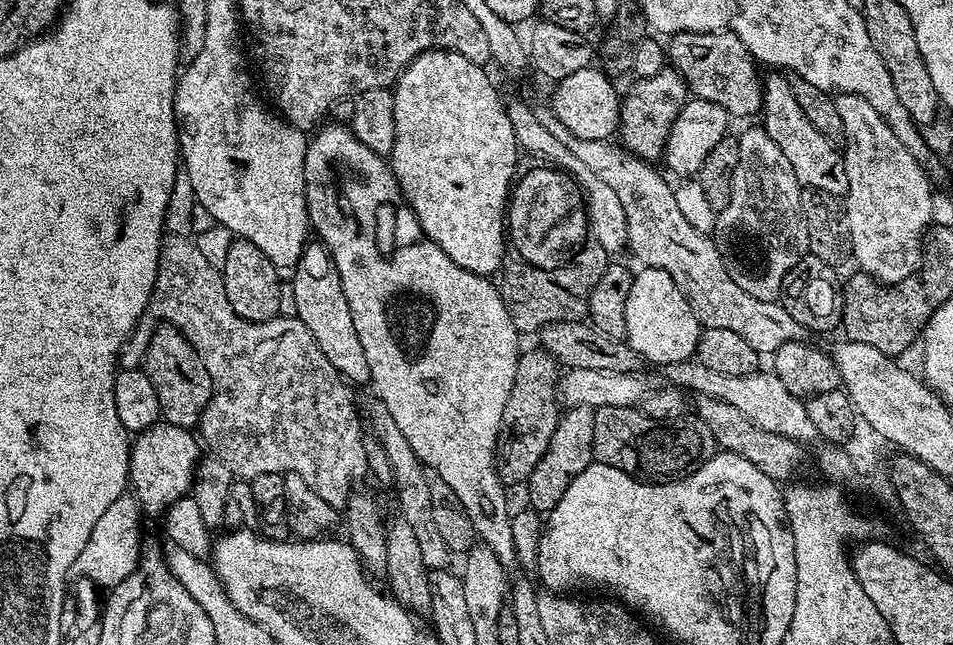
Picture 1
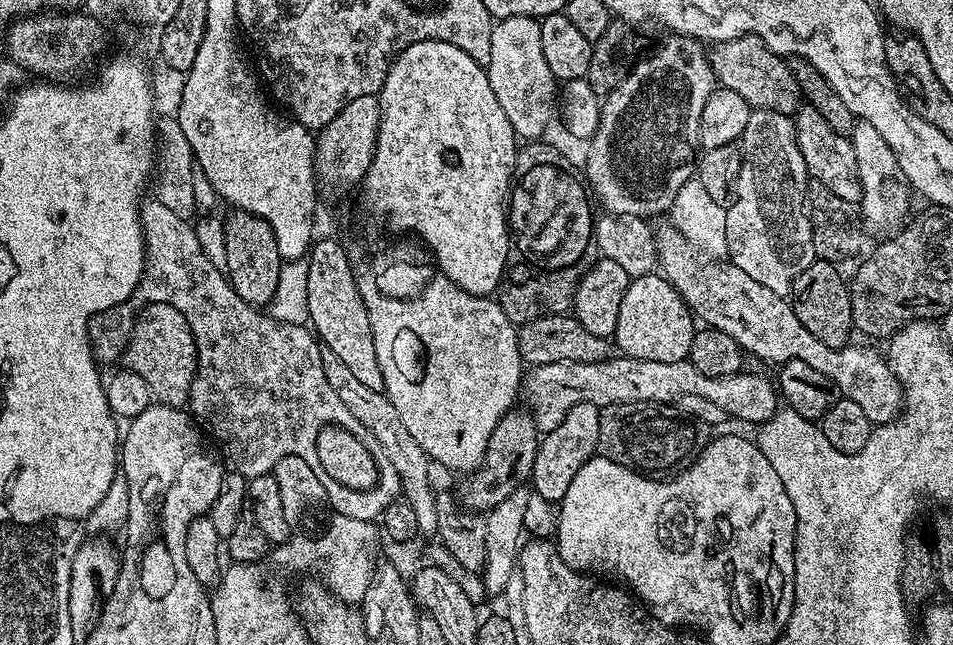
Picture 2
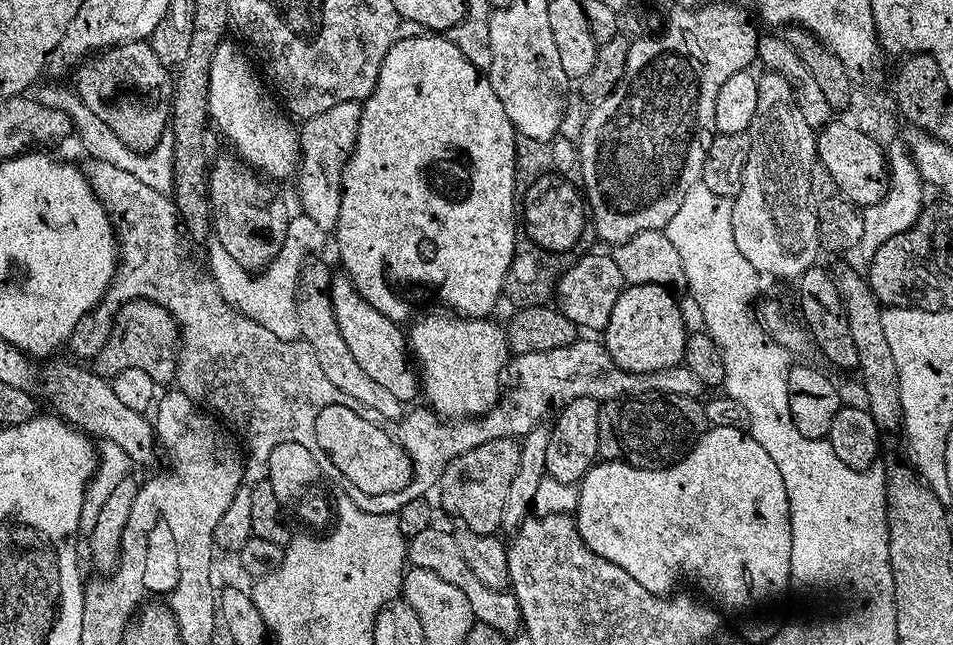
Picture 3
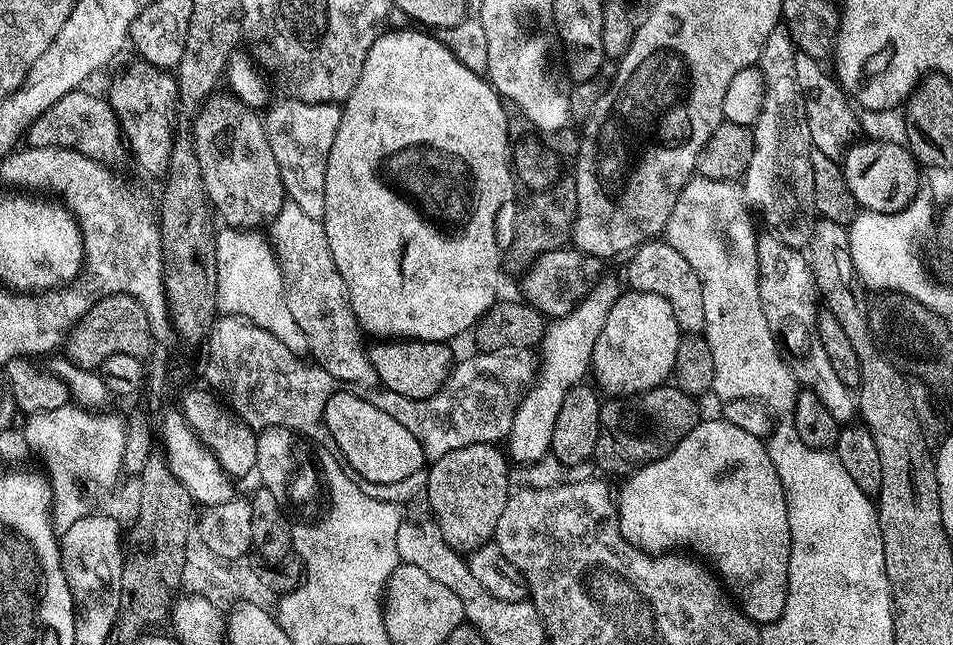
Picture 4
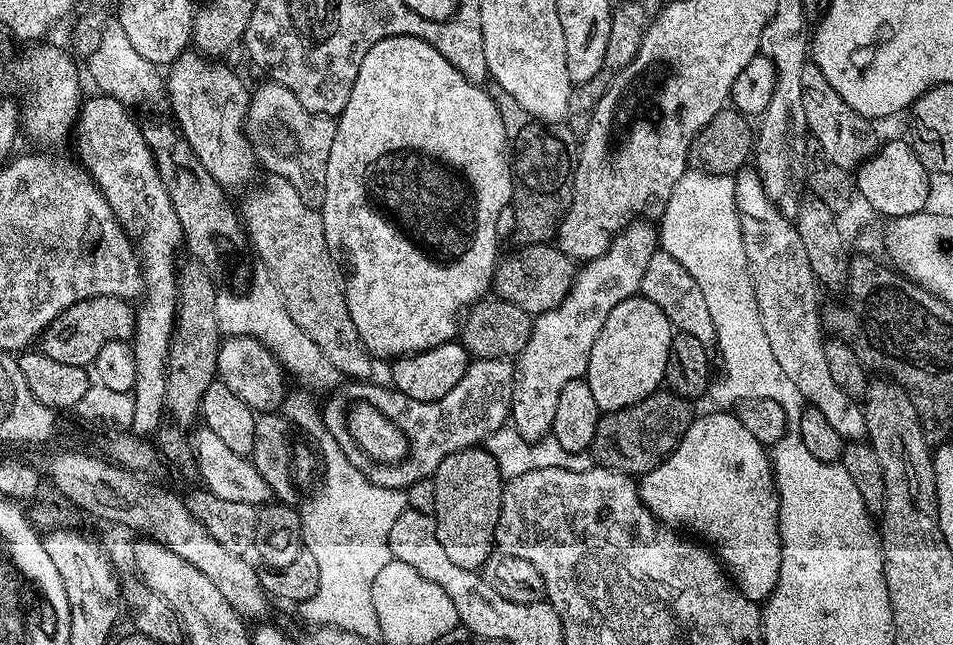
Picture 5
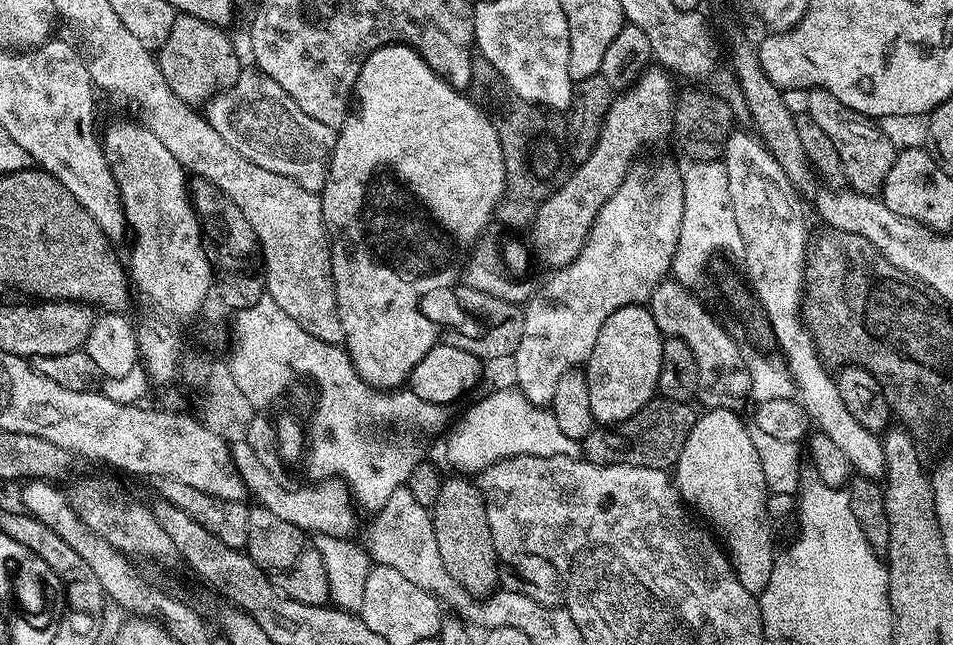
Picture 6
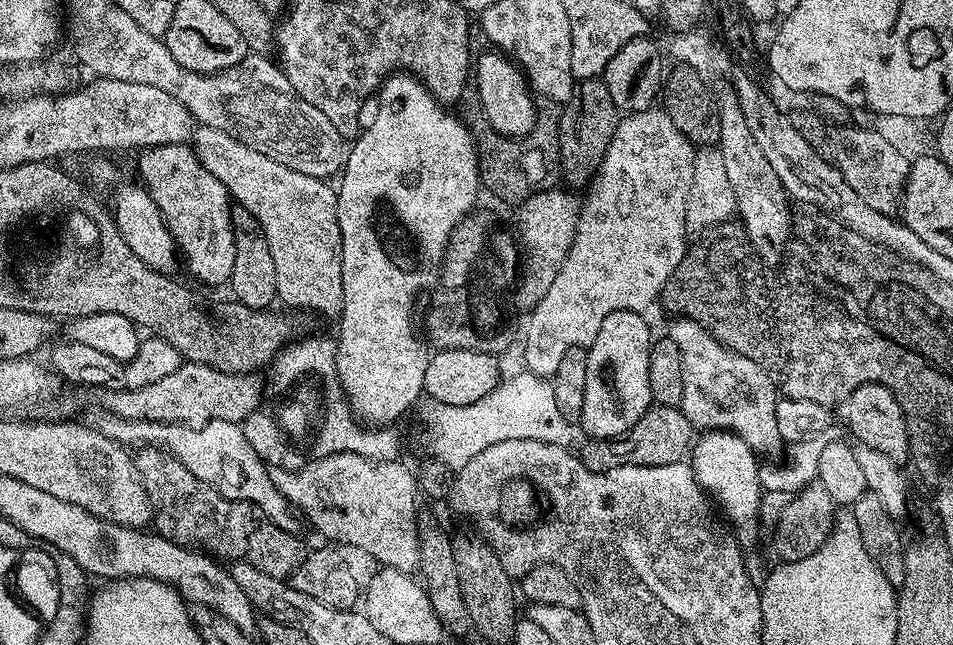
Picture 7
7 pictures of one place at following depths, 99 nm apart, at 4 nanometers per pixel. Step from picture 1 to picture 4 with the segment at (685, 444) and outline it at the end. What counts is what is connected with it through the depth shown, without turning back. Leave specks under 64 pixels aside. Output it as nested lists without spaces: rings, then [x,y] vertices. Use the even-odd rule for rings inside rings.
[[[675,386],[651,388],[637,396],[605,399],[600,406],[595,467],[601,473],[613,472],[619,478],[624,478],[637,468],[645,468],[647,464],[662,459],[700,423],[702,413],[696,404],[699,403],[693,397]]]

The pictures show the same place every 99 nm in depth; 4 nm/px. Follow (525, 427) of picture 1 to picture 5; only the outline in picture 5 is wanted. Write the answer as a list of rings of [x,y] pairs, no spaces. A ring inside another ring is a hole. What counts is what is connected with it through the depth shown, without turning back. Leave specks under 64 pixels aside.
[[[480,446],[470,447],[446,456],[431,479],[434,482],[434,510],[431,515],[436,521],[436,537],[438,542],[442,542],[442,550],[446,550],[450,562],[471,572],[480,570],[493,552],[498,514],[502,510],[505,481],[500,475],[497,463],[487,449]]]

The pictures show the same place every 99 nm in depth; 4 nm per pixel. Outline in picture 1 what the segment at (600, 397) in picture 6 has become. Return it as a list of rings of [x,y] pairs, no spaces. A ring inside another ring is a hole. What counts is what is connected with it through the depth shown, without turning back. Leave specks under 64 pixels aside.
[[[641,267],[639,271],[633,275],[630,295],[626,297],[626,334],[624,339],[636,351],[641,361],[648,363],[649,360],[650,363],[657,364],[657,366],[693,359],[696,355],[702,325],[698,322],[688,297],[674,282],[674,278],[670,278],[670,274],[666,274],[666,270]]]

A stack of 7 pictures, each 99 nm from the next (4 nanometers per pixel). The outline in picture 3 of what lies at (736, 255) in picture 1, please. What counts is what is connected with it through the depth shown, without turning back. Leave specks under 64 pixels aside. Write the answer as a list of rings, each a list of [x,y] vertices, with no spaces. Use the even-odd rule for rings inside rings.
[[[761,71],[756,81],[756,93],[758,94],[758,110],[752,119],[752,127],[748,129],[746,135],[750,146],[750,154],[746,158],[746,170],[742,174],[742,186],[738,190],[738,194],[732,200],[732,221],[734,222],[734,242],[738,245],[738,250],[742,254],[742,258],[746,258],[746,262],[750,262],[750,266],[754,266],[757,274],[763,274],[765,277],[777,276],[780,280],[795,281],[807,268],[813,267],[817,263],[816,255],[822,252],[820,242],[820,231],[816,225],[816,216],[812,212],[812,195],[810,194],[810,174],[812,167],[818,163],[816,159],[816,138],[817,133],[810,126],[810,122],[806,122],[806,118],[802,118],[802,110],[796,101],[794,90],[790,86],[790,82],[784,77],[782,72]]]

